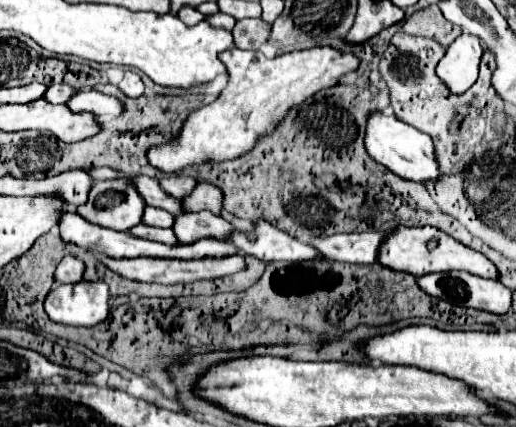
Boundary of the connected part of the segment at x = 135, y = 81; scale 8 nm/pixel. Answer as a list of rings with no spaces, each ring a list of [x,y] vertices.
[[[125,71],[125,77],[121,79],[119,89],[121,89],[127,97],[139,97],[139,95],[143,95],[145,85],[143,85],[143,81],[141,81],[141,77],[139,77],[137,73]]]

